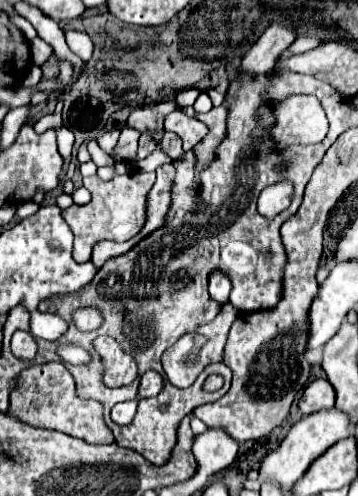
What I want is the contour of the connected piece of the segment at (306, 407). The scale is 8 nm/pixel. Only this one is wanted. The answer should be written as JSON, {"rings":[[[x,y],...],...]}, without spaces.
{"rings":[[[320,378],[320,380],[310,382],[304,388],[304,392],[298,400],[298,408],[302,414],[312,414],[320,408],[332,408],[334,400],[336,400],[336,392],[334,392],[332,384],[324,378]]]}

